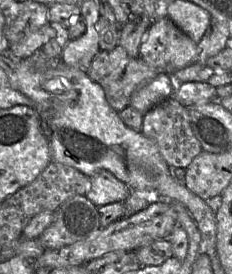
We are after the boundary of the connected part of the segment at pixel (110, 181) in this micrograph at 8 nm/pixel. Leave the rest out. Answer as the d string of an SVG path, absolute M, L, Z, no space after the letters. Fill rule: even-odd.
M100 170L90 177L89 190L85 196L99 207L114 202L124 202L131 191L129 186L110 171Z

